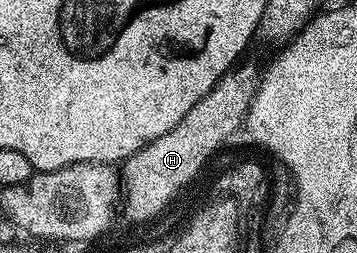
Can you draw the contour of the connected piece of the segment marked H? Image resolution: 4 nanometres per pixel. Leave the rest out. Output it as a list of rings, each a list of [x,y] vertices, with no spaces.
[[[236,71],[225,73],[224,78],[211,89],[166,135],[158,135],[146,147],[139,149],[122,165],[122,217],[137,227],[156,213],[166,199],[174,199],[204,169],[204,164],[223,147],[232,133],[226,128],[230,121],[247,122],[248,108],[252,105],[253,82],[243,81]]]

